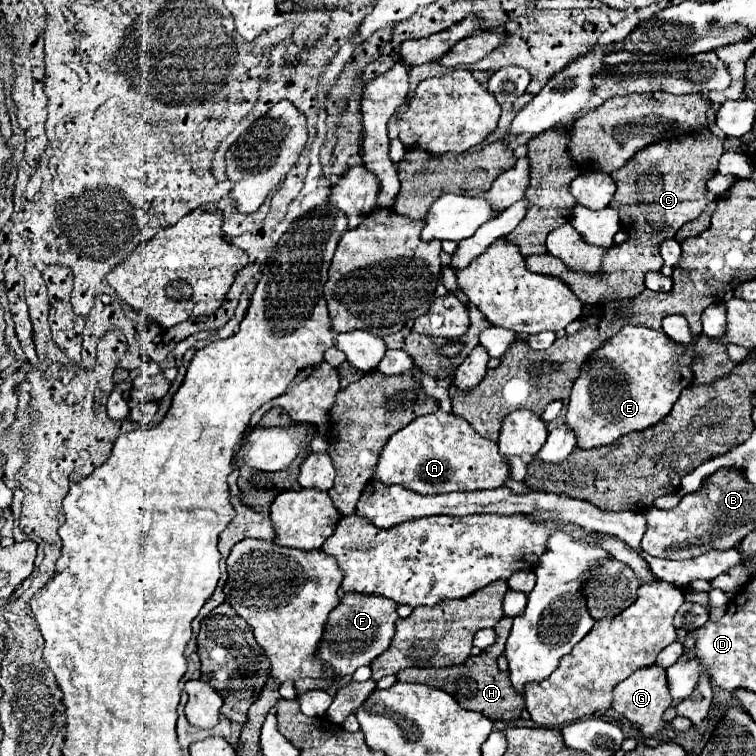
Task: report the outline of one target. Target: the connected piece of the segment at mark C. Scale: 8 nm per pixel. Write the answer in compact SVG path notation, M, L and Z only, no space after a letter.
M708 132L704 138L688 134L688 138L674 138L672 142L654 142L652 146L638 150L620 170L612 172L616 182L616 194L610 202L620 214L622 230L630 236L624 244L614 244L604 256L604 268L596 276L588 276L564 266L552 254L528 256L526 266L532 272L558 276L584 304L602 304L608 300L622 300L638 296L644 286L644 274L660 270L664 260L660 256L660 242L676 236L684 222L698 218L706 204L716 194L706 188L706 180L716 174L718 160L722 156L722 140Z

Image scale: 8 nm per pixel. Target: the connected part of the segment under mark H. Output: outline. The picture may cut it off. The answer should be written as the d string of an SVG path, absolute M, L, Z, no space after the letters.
M504 616L494 628L496 636L498 636L494 646L490 646L480 656L470 656L466 660L466 664L450 666L450 668L406 668L406 670L400 670L396 674L396 678L400 682L418 682L418 684L440 688L440 690L448 692L452 698L456 698L460 708L480 712L480 714L484 714L490 720L506 720L506 722L510 722L514 718L520 718L520 714L524 710L524 700L522 700L520 694L516 694L516 690L512 690L512 682L508 678L508 672L500 672L498 666L496 666L496 658L504 650L504 644L506 644L510 628L512 628L512 618Z

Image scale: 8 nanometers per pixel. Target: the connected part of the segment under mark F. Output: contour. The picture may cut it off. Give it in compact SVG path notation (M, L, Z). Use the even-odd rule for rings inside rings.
M344 592L340 604L328 616L320 640L320 650L316 650L316 658L328 662L328 666L332 666L332 674L336 676L352 676L352 664L356 664L356 668L370 666L370 662L390 646L390 640L394 636L394 624L398 620L396 608L398 606L390 598L378 594Z

